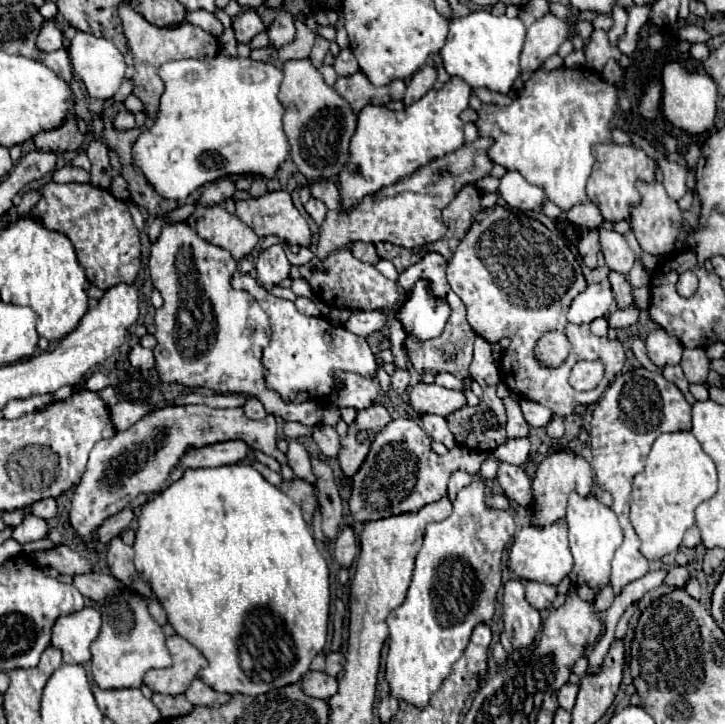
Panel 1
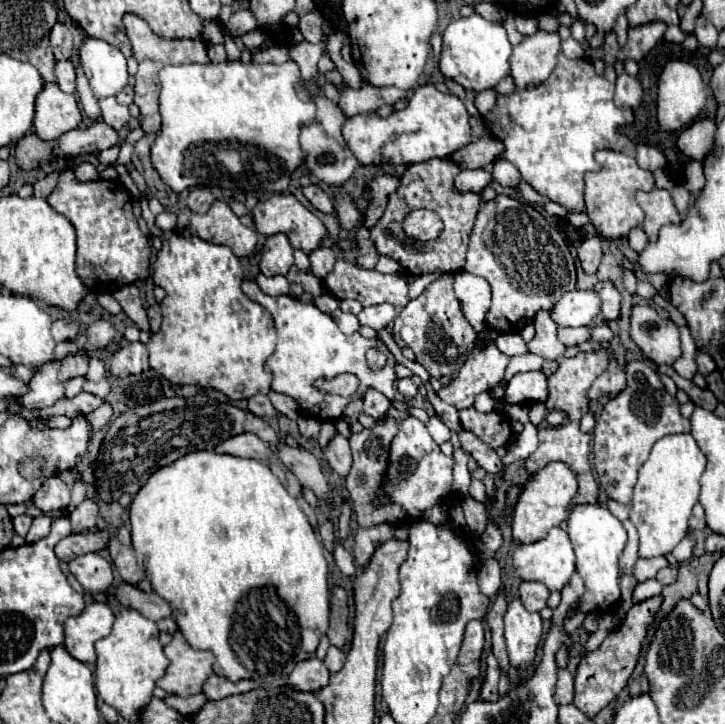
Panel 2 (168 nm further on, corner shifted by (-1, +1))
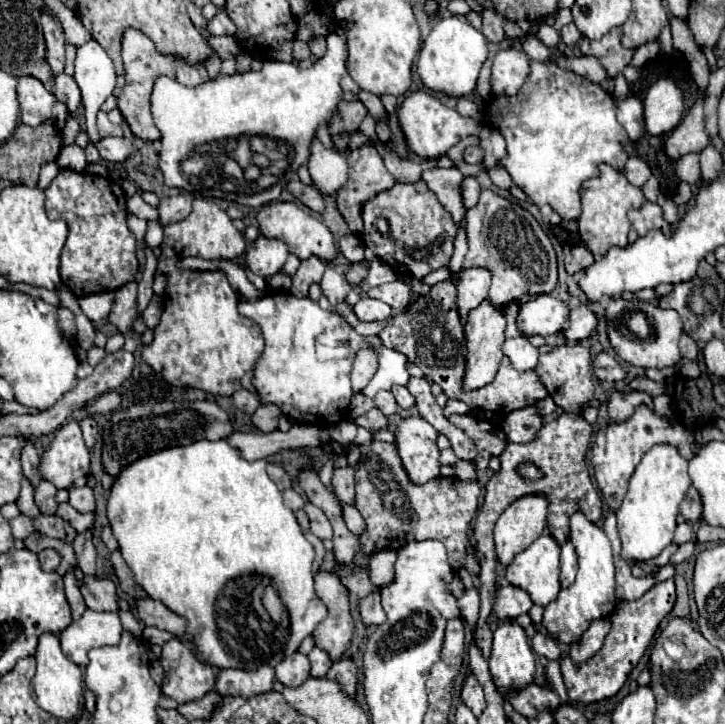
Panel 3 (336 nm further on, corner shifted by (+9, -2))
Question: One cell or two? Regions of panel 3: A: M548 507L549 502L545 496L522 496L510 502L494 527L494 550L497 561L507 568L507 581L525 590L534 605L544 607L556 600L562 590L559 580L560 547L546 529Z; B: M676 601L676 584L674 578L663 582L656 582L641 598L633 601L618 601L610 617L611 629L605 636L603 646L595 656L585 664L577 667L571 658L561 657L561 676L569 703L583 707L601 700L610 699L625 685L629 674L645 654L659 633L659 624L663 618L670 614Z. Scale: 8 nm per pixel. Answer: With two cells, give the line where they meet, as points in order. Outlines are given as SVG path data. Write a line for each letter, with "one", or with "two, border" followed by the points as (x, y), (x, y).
A: two, border (546, 532), (539, 535), (527, 547), (517, 553), (512, 561), (505, 566)
B: one

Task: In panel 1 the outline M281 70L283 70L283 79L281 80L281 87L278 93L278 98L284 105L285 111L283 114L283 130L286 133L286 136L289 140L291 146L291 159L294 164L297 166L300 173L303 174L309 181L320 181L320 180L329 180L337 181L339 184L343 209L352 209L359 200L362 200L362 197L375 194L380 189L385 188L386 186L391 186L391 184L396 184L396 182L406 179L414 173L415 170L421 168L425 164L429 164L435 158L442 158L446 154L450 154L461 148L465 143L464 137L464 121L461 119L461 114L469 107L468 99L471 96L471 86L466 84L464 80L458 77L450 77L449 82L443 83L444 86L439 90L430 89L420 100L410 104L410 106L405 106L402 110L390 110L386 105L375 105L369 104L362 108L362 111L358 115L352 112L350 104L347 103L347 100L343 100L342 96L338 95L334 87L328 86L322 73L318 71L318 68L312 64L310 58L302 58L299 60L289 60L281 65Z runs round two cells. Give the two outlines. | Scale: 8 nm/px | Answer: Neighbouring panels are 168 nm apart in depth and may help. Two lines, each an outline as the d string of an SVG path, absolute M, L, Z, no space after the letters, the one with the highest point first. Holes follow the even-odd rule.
M310 58L281 65L283 79L278 98L284 105L283 130L291 146L291 159L309 181L337 181L350 157L349 143L356 130L357 115L347 100L328 86Z
M450 77L439 90L430 89L420 100L402 110L369 104L357 115L357 125L349 143L350 157L337 178L343 209L352 209L362 197L406 179L435 158L442 158L465 143L461 114L469 107L471 86Z

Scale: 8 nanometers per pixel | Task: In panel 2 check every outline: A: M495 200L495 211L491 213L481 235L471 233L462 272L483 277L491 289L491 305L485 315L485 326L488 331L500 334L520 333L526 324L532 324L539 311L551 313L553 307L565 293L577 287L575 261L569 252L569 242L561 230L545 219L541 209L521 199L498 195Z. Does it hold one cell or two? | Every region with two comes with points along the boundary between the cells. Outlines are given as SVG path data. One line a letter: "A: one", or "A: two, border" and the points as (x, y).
A: one

